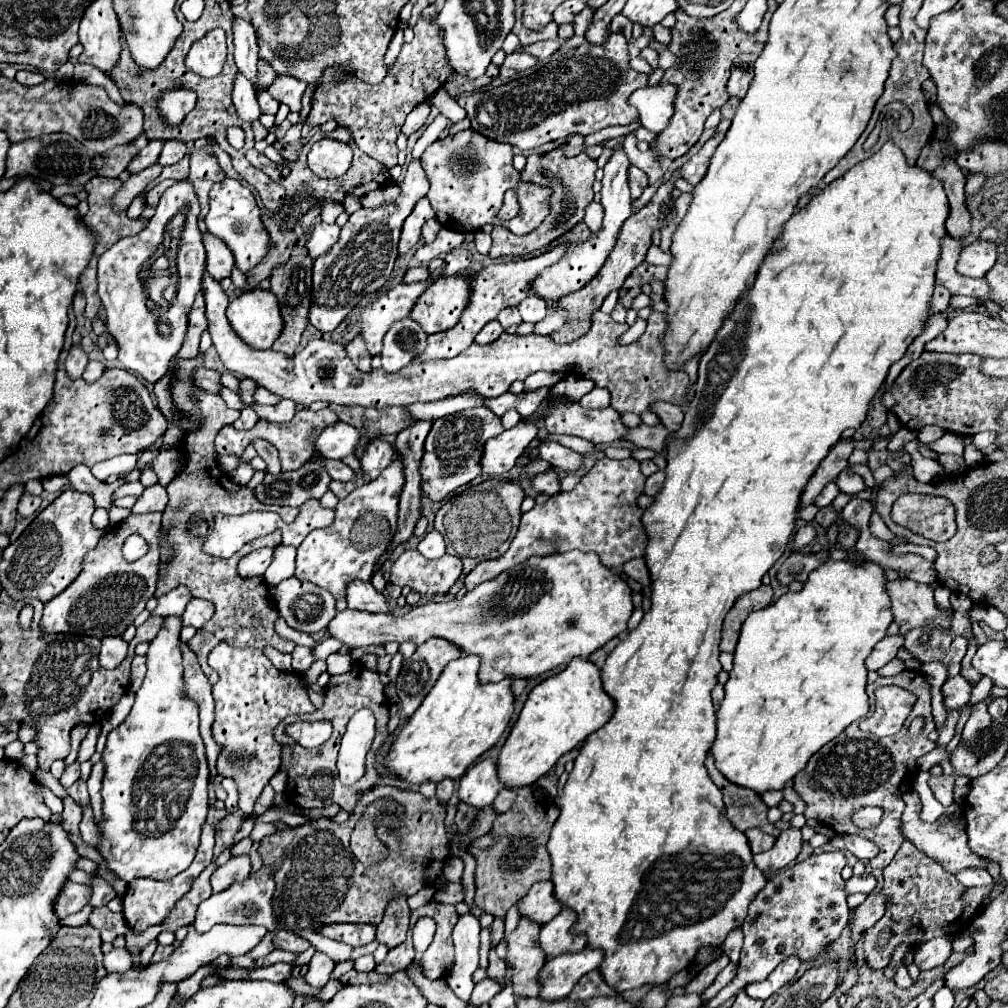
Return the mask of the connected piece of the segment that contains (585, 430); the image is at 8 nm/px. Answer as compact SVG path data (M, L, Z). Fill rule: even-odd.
M564 398L552 400L544 424L550 434L572 434L594 444L622 440L628 430L614 408L584 410L578 402Z

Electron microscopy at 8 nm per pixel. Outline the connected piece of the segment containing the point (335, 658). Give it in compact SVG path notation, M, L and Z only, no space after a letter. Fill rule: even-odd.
M330 654L326 658L326 664L328 664L328 672L330 674L344 674L350 670L352 666L352 658L348 654Z

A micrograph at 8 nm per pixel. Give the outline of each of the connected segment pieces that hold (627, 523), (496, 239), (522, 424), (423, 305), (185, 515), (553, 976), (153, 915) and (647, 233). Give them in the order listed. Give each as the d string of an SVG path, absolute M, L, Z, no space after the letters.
M600 458L578 482L572 492L562 492L550 496L548 502L536 504L532 510L522 514L520 528L504 556L498 560L480 562L468 576L466 588L472 590L488 578L496 578L502 570L518 566L532 554L554 554L568 550L596 552L602 566L610 570L622 568L626 560L644 556L646 534L642 532L642 508L638 508L636 498L642 494L646 476L640 472L640 464L634 458L610 460Z
M552 150L544 156L534 156L534 154L528 156L528 162L526 162L524 170L520 172L520 178L524 178L524 182L532 182L538 186L550 186L550 190L552 190L550 214L548 214L548 218L544 218L544 222L536 230L532 230L526 236L516 236L503 226L494 226L492 248L490 248L488 256L490 258L528 256L528 254L548 246L552 240L560 238L562 234L570 232L584 218L584 208L594 198L594 192L592 192L594 172L596 172L596 162L592 158L588 158L586 154L578 154L576 158L564 158L562 150Z
M520 420L514 428L504 430L498 438L488 440L482 456L482 474L506 474L536 436L538 426L532 420Z
M466 276L438 278L418 298L410 318L418 322L426 334L448 330L460 320L468 304L468 296L470 296L468 284L470 284L470 278Z
M198 356L196 360L178 360L176 362L176 372L174 372L176 380L174 380L174 386L172 386L174 402L176 402L176 406L178 406L180 412L184 412L184 414L188 414L192 418L204 416L204 424L200 426L200 430L190 432L190 434L184 436L184 450L186 450L184 470L166 488L168 496L170 496L170 502L168 502L168 506L164 510L164 516L162 516L162 527L167 530L166 539L172 545L175 554L174 560L171 560L163 569L159 570L158 588L156 588L154 596L159 598L162 594L166 594L176 588L176 586L184 584L192 592L194 598L210 600L216 606L214 616L188 642L192 646L194 654L198 656L200 668L208 676L208 682L216 684L218 676L216 676L214 670L210 670L210 666L206 664L206 658L208 658L210 650L214 646L218 646L220 642L232 644L236 648L246 648L246 646L264 648L264 646L272 646L272 648L276 648L282 654L290 654L294 650L294 646L296 646L292 640L286 640L286 638L278 636L278 632L274 630L274 622L280 618L280 614L278 614L278 610L276 610L274 604L270 606L272 598L270 598L268 586L264 586L263 576L242 580L236 574L236 566L238 566L238 560L242 556L246 556L246 554L250 554L252 550L258 550L258 548L278 546L280 544L280 530L276 530L276 532L272 532L268 536L256 538L256 540L248 542L232 558L220 560L220 558L204 556L202 538L189 534L187 524L192 518L201 518L206 520L209 528L212 529L213 514L216 513L216 510L224 512L226 515L236 516L252 512L252 510L270 510L270 512L274 510L276 514L280 514L280 518L284 518L284 522L294 522L296 514L300 510L298 508L288 508L288 506L266 506L266 504L260 504L250 488L234 484L218 468L216 452L214 452L214 438L216 438L216 434L220 432L222 426L234 424L234 420L240 416L240 410L228 408L226 402L218 394L210 394L210 392L194 386L194 382L190 380L192 370L196 366L202 366L202 364L204 364L202 356Z
M586 948L576 954L562 954L548 960L538 974L542 982L538 998L546 1002L564 1000L584 974L596 970L600 960L602 960L602 950L592 950L592 948Z
M204 824L202 826L202 842L200 842L200 848L198 848L198 854L194 858L194 862L190 864L188 870L184 870L182 874L174 876L172 880L164 880L164 882L158 882L158 880L152 880L152 878L136 878L128 884L126 888L126 896L124 896L124 918L126 918L126 924L136 930L136 932L144 932L146 928L158 924L164 920L164 916L174 908L174 904L190 890L190 884L192 880L212 862L212 850L214 850L214 828L212 824Z
M676 172L676 174L672 176L672 180L668 180L666 184L660 184L658 190L656 190L656 194L652 196L652 200L650 200L646 206L642 206L638 212L634 212L634 214L624 222L624 226L622 226L622 230L620 230L620 236L618 236L618 242L616 242L612 254L608 256L604 268L600 270L600 274L598 274L590 284L586 284L582 290L578 290L576 294L570 294L570 296L566 296L566 298L562 298L562 300L558 302L558 306L550 308L550 312L568 310L568 322L566 322L566 326L562 326L560 330L556 330L556 334L550 334L554 342L568 344L568 342L574 342L576 338L580 338L582 334L586 334L586 332L590 330L590 324L592 324L592 322L590 322L590 320L592 320L592 314L602 306L604 298L606 298L612 290L618 290L618 288L622 286L622 282L626 280L626 276L646 258L646 250L648 250L650 244L652 244L652 232L658 230L658 228L662 228L664 224L668 224L668 222L676 216L674 206L672 206L672 200L670 200L670 192L674 190L674 180L676 180L676 178L680 178L680 172Z

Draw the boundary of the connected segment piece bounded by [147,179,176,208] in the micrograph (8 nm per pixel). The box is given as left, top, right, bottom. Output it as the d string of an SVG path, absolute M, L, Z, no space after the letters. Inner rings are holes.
M165 179L159 184L157 184L152 190L149 191L147 195L147 204L156 208L160 200L161 195L173 184L175 184L173 179Z

